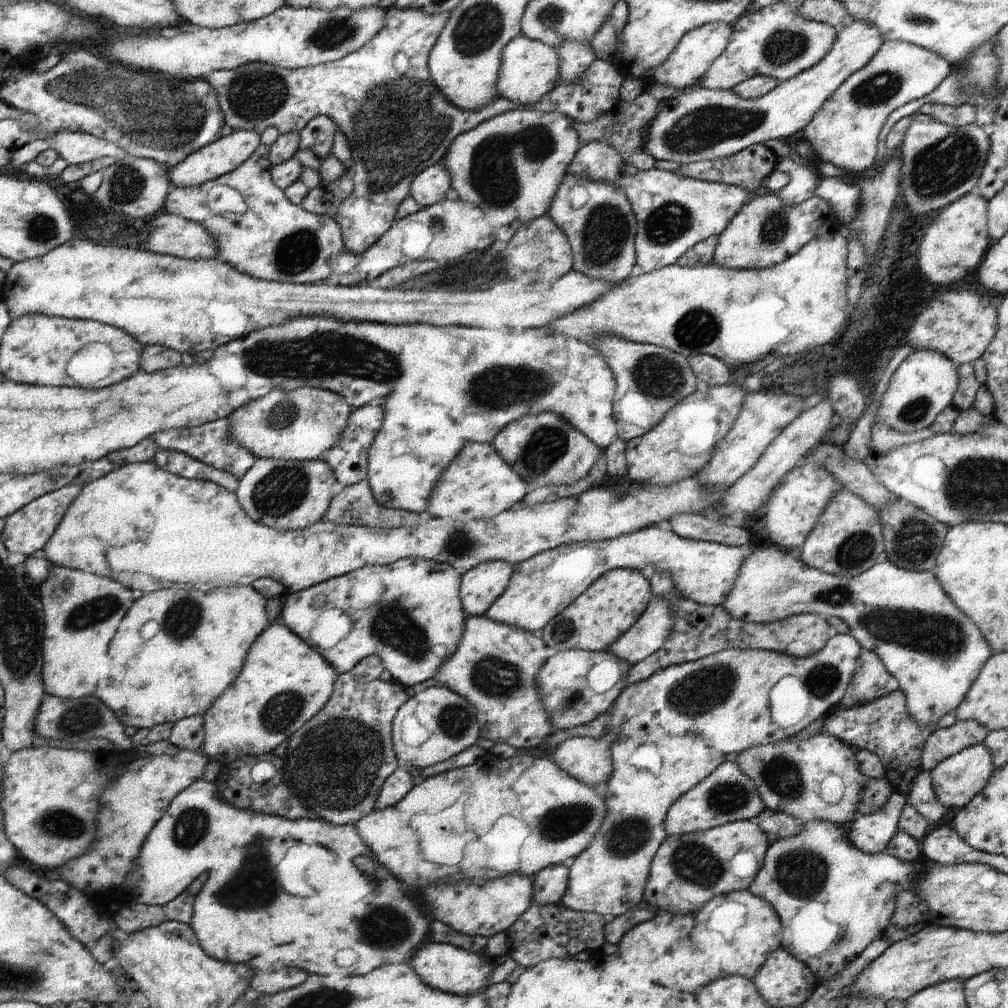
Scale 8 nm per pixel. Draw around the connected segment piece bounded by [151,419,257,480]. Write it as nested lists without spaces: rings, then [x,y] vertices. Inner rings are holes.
[[[219,419],[198,427],[161,431],[155,433],[151,438],[161,450],[188,454],[191,458],[210,465],[218,471],[227,471],[234,477],[238,477],[239,480],[244,477],[244,474],[252,468],[257,460],[251,451],[245,450],[231,438],[228,419]]]

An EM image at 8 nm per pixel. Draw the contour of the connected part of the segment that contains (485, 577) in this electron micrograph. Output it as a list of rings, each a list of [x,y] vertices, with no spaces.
[[[489,561],[461,576],[460,601],[467,616],[483,616],[504,593],[513,566],[503,561]]]

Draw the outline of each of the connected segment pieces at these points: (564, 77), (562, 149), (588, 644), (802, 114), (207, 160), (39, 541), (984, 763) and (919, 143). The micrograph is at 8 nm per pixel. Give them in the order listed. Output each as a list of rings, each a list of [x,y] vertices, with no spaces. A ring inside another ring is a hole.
[[[564,41],[555,48],[559,59],[558,84],[576,83],[598,59],[590,43]]]
[[[517,108],[517,110],[482,122],[473,130],[460,134],[452,142],[452,145],[449,147],[448,153],[444,157],[443,161],[447,170],[450,171],[451,174],[452,193],[463,202],[468,202],[469,204],[476,206],[484,214],[484,219],[487,220],[488,225],[492,228],[492,239],[494,241],[499,240],[500,242],[508,243],[521,227],[530,223],[532,220],[536,220],[536,218],[547,215],[561,181],[568,173],[568,168],[573,162],[573,159],[576,157],[577,151],[581,148],[576,135],[576,130],[573,128],[573,124],[574,121],[572,119],[567,118],[561,113],[543,114],[529,110],[529,108]]]
[[[613,569],[600,576],[566,610],[552,618],[539,633],[545,646],[556,651],[583,649],[602,652],[627,632],[653,600],[650,584],[639,571]]]
[[[854,20],[850,26],[842,26],[839,28],[836,41],[832,46],[832,49],[824,56],[823,60],[820,60],[818,64],[810,69],[804,70],[801,74],[798,74],[792,79],[782,81],[779,86],[776,86],[769,94],[762,96],[756,100],[754,99],[744,99],[735,94],[732,89],[706,89],[704,87],[698,88],[698,90],[686,90],[686,92],[677,92],[672,98],[666,99],[662,108],[660,108],[658,115],[652,120],[652,123],[646,129],[646,138],[644,141],[643,151],[648,152],[651,157],[655,160],[667,160],[672,162],[677,162],[678,164],[688,165],[689,163],[694,163],[697,161],[712,161],[715,159],[727,158],[733,155],[738,154],[742,150],[749,148],[750,146],[756,144],[764,144],[766,140],[776,139],[776,140],[795,140],[800,136],[801,132],[804,131],[804,128],[812,121],[812,118],[818,113],[818,110],[832,97],[832,94],[852,75],[854,72],[861,70],[872,58],[878,53],[878,50],[882,47],[882,44],[885,41],[881,36],[881,33],[878,31],[878,28],[867,21],[858,21]]]
[[[233,131],[217,139],[213,144],[204,146],[190,154],[183,162],[168,169],[173,187],[196,187],[206,182],[221,178],[241,166],[262,145],[260,135],[253,131]]]
[[[71,483],[60,490],[55,490],[45,494],[44,496],[36,498],[23,506],[19,511],[14,514],[7,515],[4,518],[5,525],[3,526],[1,539],[4,546],[12,552],[20,552],[24,556],[30,557],[32,554],[40,554],[48,539],[54,534],[56,526],[60,519],[66,514],[66,510],[74,500],[80,495],[84,485]]]
[[[983,744],[975,745],[945,759],[940,762],[939,766],[936,766],[935,770],[931,771],[933,790],[938,801],[946,809],[962,809],[972,801],[972,798],[980,795],[980,792],[988,785],[995,770],[991,751]]]
[[[916,113],[910,117],[913,119],[911,126],[906,132],[903,144],[898,149],[901,159],[900,195],[912,214],[920,215],[945,208],[975,190],[990,153],[991,141],[989,129],[982,128],[974,123],[962,127],[952,127],[937,122],[928,115]]]

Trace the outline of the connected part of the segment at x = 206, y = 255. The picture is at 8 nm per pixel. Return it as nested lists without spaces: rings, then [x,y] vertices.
[[[160,214],[150,222],[150,236],[146,240],[146,246],[140,246],[145,251],[150,250],[154,253],[162,255],[171,255],[180,259],[216,259],[219,258],[218,248],[216,242],[212,239],[212,236],[208,234],[206,230],[200,224],[196,222],[184,219],[183,217],[172,214]]]

